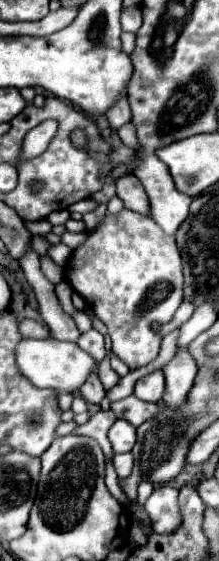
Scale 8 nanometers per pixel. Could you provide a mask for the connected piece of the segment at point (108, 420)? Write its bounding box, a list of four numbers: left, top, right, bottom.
[75,410,117,460]

